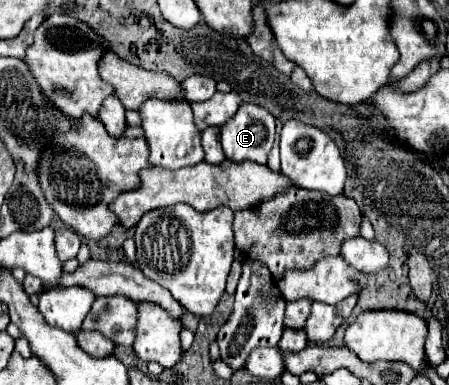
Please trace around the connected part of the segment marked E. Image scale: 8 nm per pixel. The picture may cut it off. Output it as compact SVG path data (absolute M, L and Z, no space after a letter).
M244 102L236 116L220 128L220 142L230 160L266 164L276 142L276 120L266 108Z

